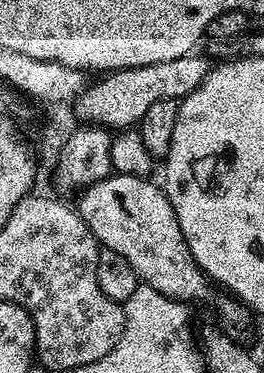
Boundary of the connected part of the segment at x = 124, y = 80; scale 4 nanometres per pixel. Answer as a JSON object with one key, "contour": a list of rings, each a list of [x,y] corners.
{"contour":[[[188,55],[181,59],[169,59],[169,63],[153,63],[145,67],[116,69],[108,72],[99,84],[88,84],[80,97],[75,98],[73,108],[80,122],[102,125],[108,131],[122,131],[138,126],[139,121],[153,107],[162,101],[180,102],[196,89],[213,67],[203,57]]]}

